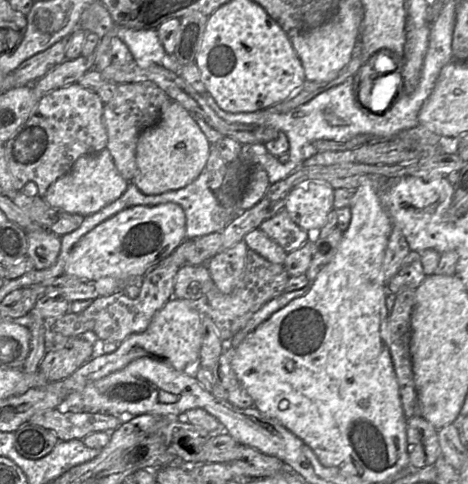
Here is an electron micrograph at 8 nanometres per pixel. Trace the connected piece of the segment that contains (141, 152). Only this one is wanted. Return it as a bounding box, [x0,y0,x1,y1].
[132,100,212,195]

